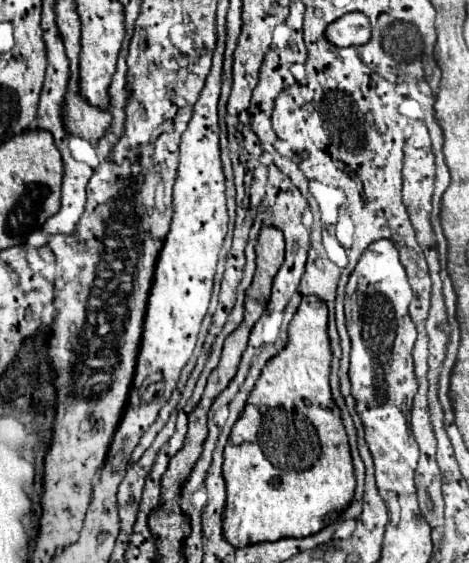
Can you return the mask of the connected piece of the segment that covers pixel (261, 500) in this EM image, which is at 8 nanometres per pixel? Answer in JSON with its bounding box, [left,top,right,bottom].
[223,295,355,547]

